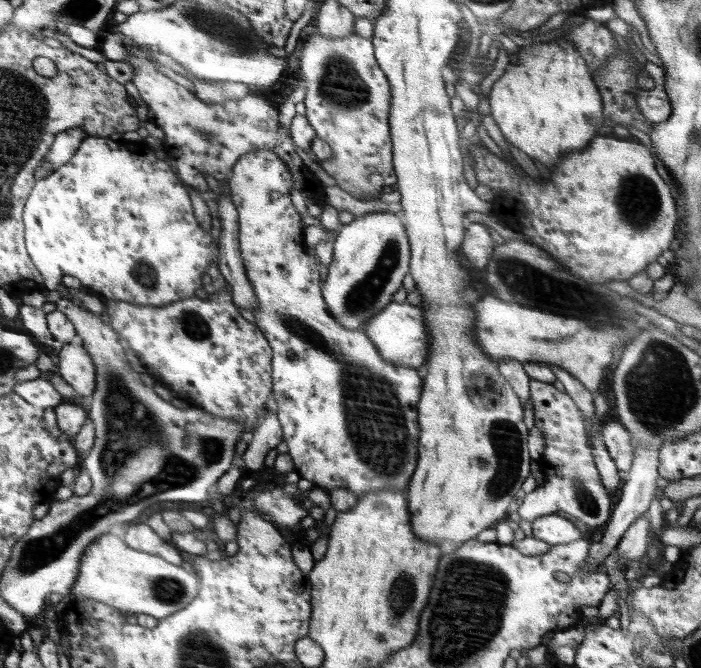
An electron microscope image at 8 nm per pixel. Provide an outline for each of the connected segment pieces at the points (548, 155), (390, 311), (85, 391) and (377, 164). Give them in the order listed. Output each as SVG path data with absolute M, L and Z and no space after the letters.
M550 41L540 43L540 46L520 48L516 56L516 66L508 66L490 90L492 118L500 127L506 141L523 150L530 158L538 158L542 164L554 166L562 152L582 150L596 136L598 128L604 122L603 97L593 76L588 74L585 58L568 41Z
M392 302L369 320L362 330L389 363L422 369L429 358L427 328L422 306Z
M80 341L62 348L57 371L76 390L78 397L93 396L98 379L92 355Z
M318 32L300 40L308 40L304 44L300 58L300 76L297 76L306 89L303 101L307 110L305 117L314 127L316 136L330 143L331 149L334 150L334 158L320 161L319 164L324 172L336 180L338 188L342 188L344 192L358 200L374 199L382 193L384 186L395 186L398 178L394 169L390 138L390 83L375 58L373 42L354 32L342 38L328 38Z

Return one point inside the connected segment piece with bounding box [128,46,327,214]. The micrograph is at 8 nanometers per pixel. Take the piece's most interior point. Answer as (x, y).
(210, 138)

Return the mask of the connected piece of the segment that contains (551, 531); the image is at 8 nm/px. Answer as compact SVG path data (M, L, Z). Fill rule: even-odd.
M556 513L536 518L531 522L534 537L550 546L567 544L582 536L578 528L569 520Z

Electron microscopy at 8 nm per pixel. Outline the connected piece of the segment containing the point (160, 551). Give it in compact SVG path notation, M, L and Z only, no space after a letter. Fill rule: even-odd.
M138 524L132 526L125 536L128 546L143 550L150 554L160 555L168 559L168 562L180 566L183 562L181 551L173 543L168 544L158 532L148 524Z

